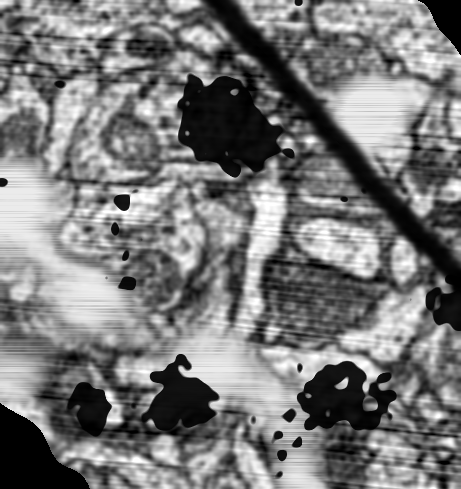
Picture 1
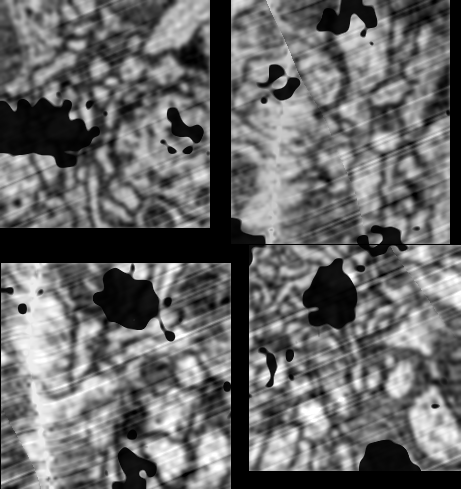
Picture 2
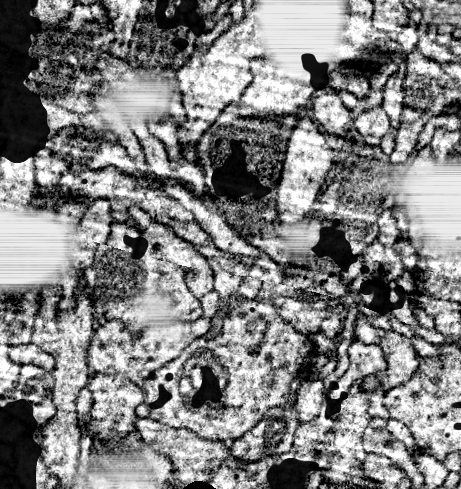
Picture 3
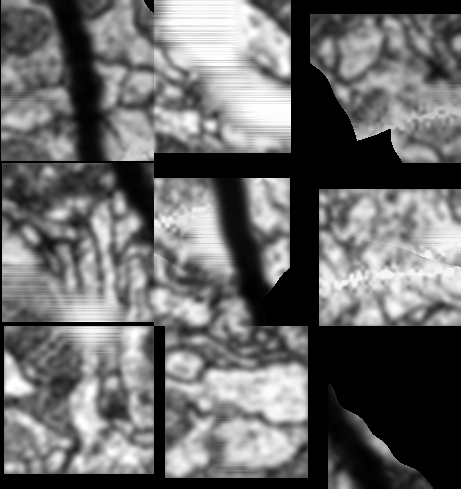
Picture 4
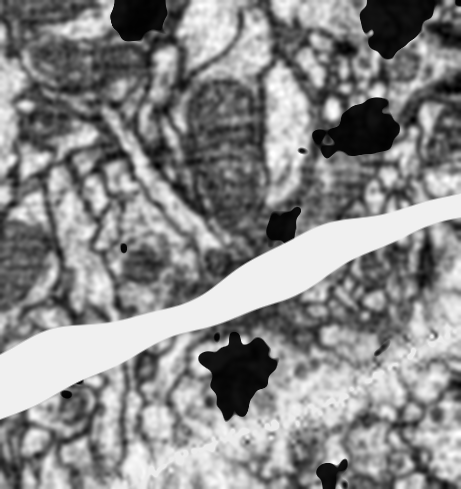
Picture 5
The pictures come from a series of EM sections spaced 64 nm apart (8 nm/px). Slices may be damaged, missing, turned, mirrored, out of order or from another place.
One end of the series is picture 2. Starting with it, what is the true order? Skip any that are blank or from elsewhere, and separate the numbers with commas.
2, 1, 3, 4, 5

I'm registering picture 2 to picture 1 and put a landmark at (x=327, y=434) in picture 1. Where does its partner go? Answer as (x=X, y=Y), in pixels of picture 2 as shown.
(x=71, y=276)

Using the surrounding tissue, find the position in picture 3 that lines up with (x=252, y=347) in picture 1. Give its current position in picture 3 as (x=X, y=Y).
(x=175, y=165)

